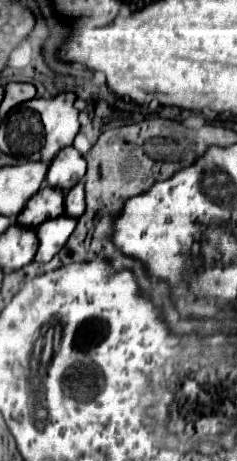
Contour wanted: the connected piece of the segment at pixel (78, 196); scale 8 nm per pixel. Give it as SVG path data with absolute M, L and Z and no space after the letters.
M78 182L66 194L66 214L78 218L82 216L82 212L84 212L84 182Z

